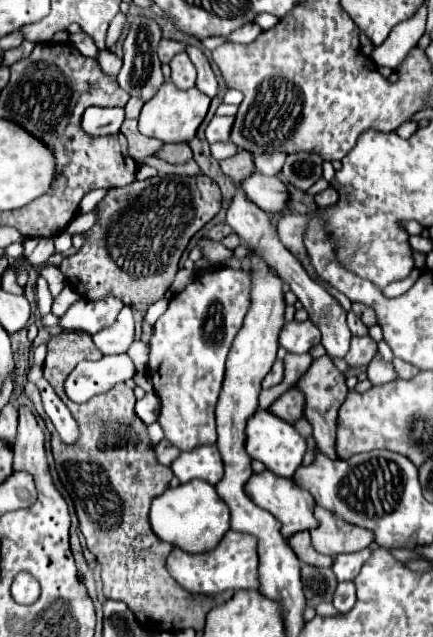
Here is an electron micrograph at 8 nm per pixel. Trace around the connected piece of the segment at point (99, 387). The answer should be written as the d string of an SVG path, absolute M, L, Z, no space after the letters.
M126 354L104 356L96 362L84 360L70 372L66 380L66 394L74 402L86 402L96 394L108 392L112 386L134 376L134 364Z

